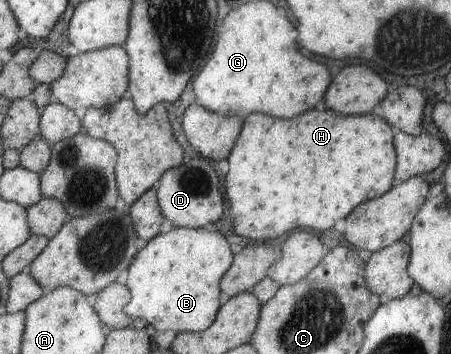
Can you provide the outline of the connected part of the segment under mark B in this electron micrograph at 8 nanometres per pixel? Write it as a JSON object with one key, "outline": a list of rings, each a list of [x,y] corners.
{"outline":[[[172,228],[167,233],[155,235],[146,245],[136,252],[132,263],[128,266],[125,286],[130,292],[130,299],[123,307],[128,317],[144,319],[151,331],[166,330],[177,332],[204,331],[215,318],[220,303],[219,281],[222,274],[230,267],[233,253],[227,239],[218,232],[207,228]]]}

